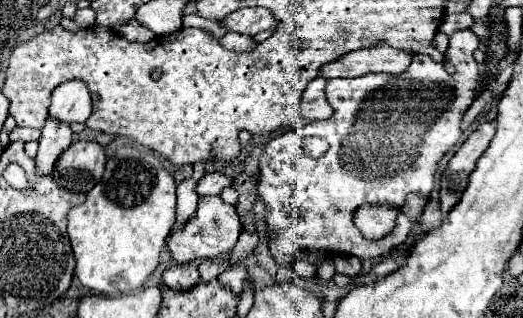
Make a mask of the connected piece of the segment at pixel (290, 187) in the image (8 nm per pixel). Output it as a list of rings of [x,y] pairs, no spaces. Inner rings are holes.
[[[459,30],[455,32],[451,38],[449,38],[449,50],[447,50],[447,62],[433,62],[427,54],[417,54],[413,56],[413,62],[411,66],[399,74],[399,76],[391,76],[391,74],[365,74],[365,76],[359,76],[359,78],[349,78],[349,80],[327,80],[327,86],[325,86],[325,98],[327,102],[331,104],[333,108],[333,116],[327,118],[327,120],[317,120],[317,122],[311,122],[299,130],[291,130],[287,134],[281,134],[273,140],[269,140],[261,152],[261,158],[259,158],[259,182],[257,182],[257,198],[265,204],[265,222],[269,226],[269,250],[275,258],[275,262],[279,266],[291,266],[293,264],[293,256],[299,248],[325,248],[325,250],[331,250],[331,252],[337,252],[337,254],[345,254],[345,256],[357,256],[359,260],[369,260],[369,258],[383,258],[383,256],[389,256],[389,252],[397,246],[401,246],[405,242],[405,238],[409,236],[411,228],[413,228],[413,222],[399,210],[399,216],[397,216],[397,226],[393,228],[393,232],[389,236],[385,236],[383,240],[377,240],[377,242],[371,242],[371,240],[365,240],[359,232],[359,228],[353,224],[353,214],[355,210],[359,210],[361,206],[361,190],[369,196],[369,198],[377,198],[379,202],[389,202],[393,206],[401,206],[405,204],[405,198],[409,192],[423,192],[423,194],[429,194],[431,188],[433,188],[433,176],[435,176],[435,170],[441,162],[441,158],[445,156],[445,152],[449,152],[457,140],[461,138],[461,118],[465,114],[465,110],[471,106],[471,102],[475,100],[475,88],[477,88],[477,80],[479,80],[479,64],[475,62],[473,58],[473,52],[481,46],[481,38],[473,32],[473,30]],[[445,64],[451,64],[453,66],[453,72],[447,72]],[[305,136],[319,136],[323,140],[329,142],[329,150],[321,156],[321,158],[309,158],[303,150],[303,138]]]

